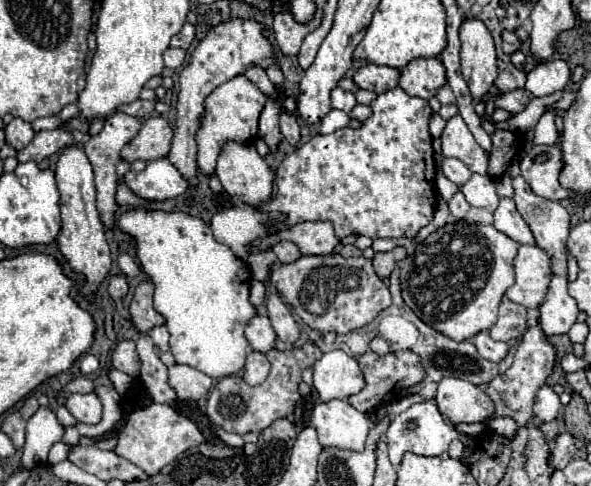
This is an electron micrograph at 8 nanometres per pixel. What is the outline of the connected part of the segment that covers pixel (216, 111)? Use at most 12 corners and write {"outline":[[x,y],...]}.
{"outline":[[235,76],[205,98],[197,166],[213,174],[225,142],[253,144],[265,96]]}

